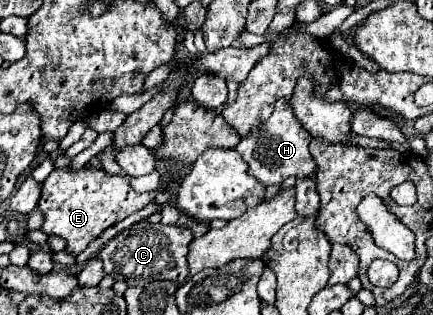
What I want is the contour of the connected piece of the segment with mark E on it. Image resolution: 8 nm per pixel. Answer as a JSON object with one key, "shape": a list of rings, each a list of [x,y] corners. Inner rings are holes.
{"shape":[[[55,169],[41,183],[41,199],[37,203],[37,209],[43,213],[41,231],[65,239],[65,251],[77,257],[95,237],[101,235],[101,231],[143,209],[153,199],[155,193],[135,193],[127,179],[119,175],[107,175],[97,169],[81,169],[77,173],[69,169]]]}

